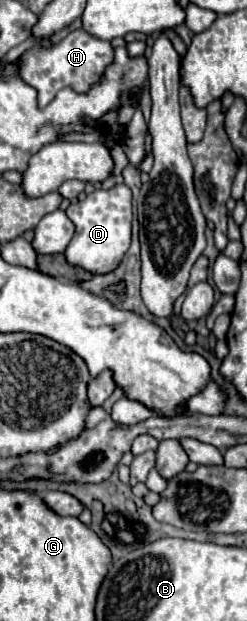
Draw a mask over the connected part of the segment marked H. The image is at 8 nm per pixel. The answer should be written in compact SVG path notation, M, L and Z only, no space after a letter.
M77 29L71 31L61 43L55 43L51 49L43 49L41 45L35 45L33 49L21 55L21 61L23 61L19 69L21 79L37 89L39 107L45 107L47 103L53 101L57 91L61 91L63 87L73 87L79 93L87 91L101 77L103 69L113 61L113 47L109 41L85 33L85 29Z

